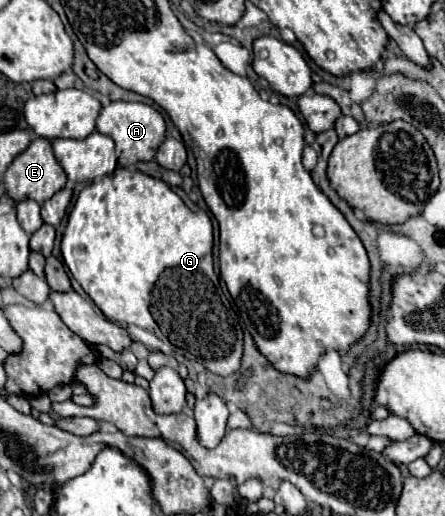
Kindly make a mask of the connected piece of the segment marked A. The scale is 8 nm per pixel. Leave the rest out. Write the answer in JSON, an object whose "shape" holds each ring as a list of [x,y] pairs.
{"shape":[[[111,102],[105,106],[97,118],[97,130],[105,136],[111,136],[115,142],[115,152],[121,166],[131,166],[135,162],[149,162],[155,158],[155,152],[159,150],[159,144],[165,140],[165,120],[163,116],[143,104],[143,102]]]}

